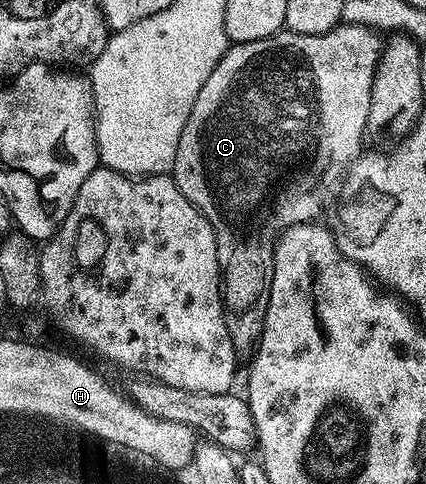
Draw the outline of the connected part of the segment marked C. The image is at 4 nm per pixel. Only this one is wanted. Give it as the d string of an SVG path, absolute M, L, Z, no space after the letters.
M343 22L331 28L326 34L298 34L281 30L270 38L262 38L258 42L242 42L232 44L224 52L224 57L210 70L210 78L198 90L198 98L194 98L194 106L190 106L190 118L186 118L186 126L182 126L182 138L178 138L178 154L174 154L171 177L176 181L178 190L186 194L186 198L210 222L216 239L218 250L218 266L222 281L222 299L226 326L237 350L251 349L259 340L266 322L266 306L270 306L270 286L274 278L274 258L276 248L284 233L299 224L311 224L321 219L324 207L331 202L348 167L356 160L360 146L366 141L368 119L370 118L370 102L374 86L376 68L380 65L381 55L386 44L381 33L374 28L362 24L345 24Z

